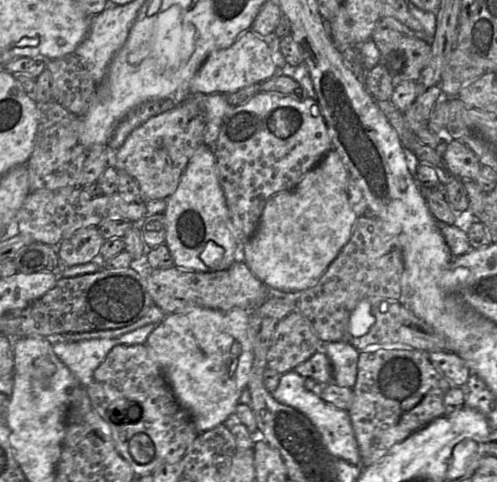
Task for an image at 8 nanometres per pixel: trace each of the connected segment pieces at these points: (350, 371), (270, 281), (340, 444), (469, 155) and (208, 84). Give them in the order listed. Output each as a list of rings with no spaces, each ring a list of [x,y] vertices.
[[[347,340],[323,343],[321,350],[331,362],[333,383],[353,388],[357,379],[358,350]]]
[[[331,149],[294,188],[268,199],[255,234],[240,249],[240,258],[268,288],[298,293],[314,286],[350,240],[358,216],[349,202],[347,181],[348,170],[337,151]]]
[[[293,370],[282,374],[278,387],[272,392],[273,398],[303,413],[319,432],[325,450],[335,459],[342,459],[355,466],[361,466],[361,456],[348,411],[325,402],[318,392],[308,391],[304,387],[304,380],[305,377]]]
[[[451,140],[442,156],[443,163],[461,180],[476,179],[481,163],[475,153],[462,141]]]
[[[249,28],[241,32],[227,49],[210,54],[189,83],[191,93],[230,94],[244,87],[269,80],[280,71],[274,64],[268,44]]]

